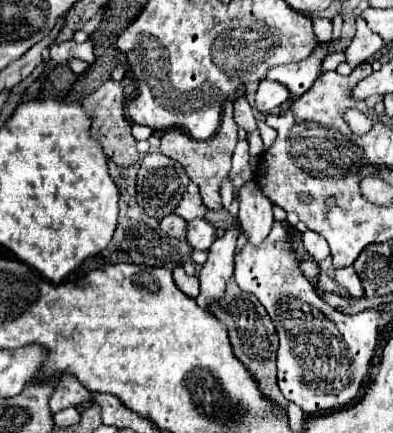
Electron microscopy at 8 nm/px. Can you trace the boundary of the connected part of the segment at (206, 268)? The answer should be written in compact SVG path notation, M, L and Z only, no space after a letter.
M233 218L233 226L225 230L221 238L213 242L209 248L209 258L203 264L201 270L201 294L197 296L199 306L209 306L211 302L219 300L225 292L225 282L233 276L233 256L235 256L235 244L241 234L239 218Z

